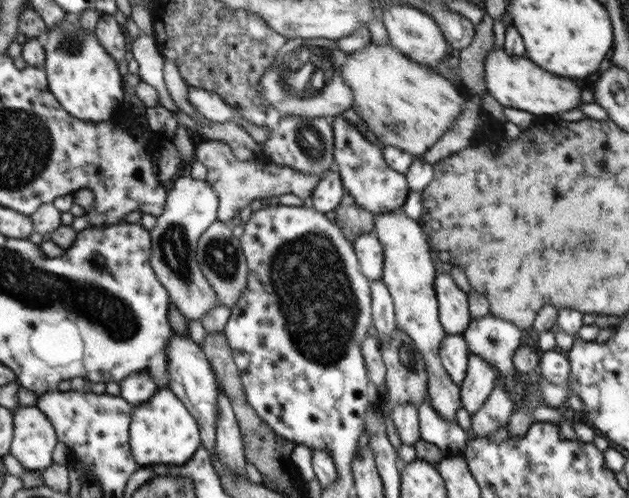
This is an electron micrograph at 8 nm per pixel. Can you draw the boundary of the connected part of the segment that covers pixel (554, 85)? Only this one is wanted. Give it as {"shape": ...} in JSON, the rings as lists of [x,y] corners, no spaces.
{"shape":[[[504,47],[492,48],[483,64],[488,97],[497,100],[503,107],[529,112],[534,116],[556,116],[583,104],[584,93],[574,80],[556,76],[535,66],[527,56],[511,56]]]}

